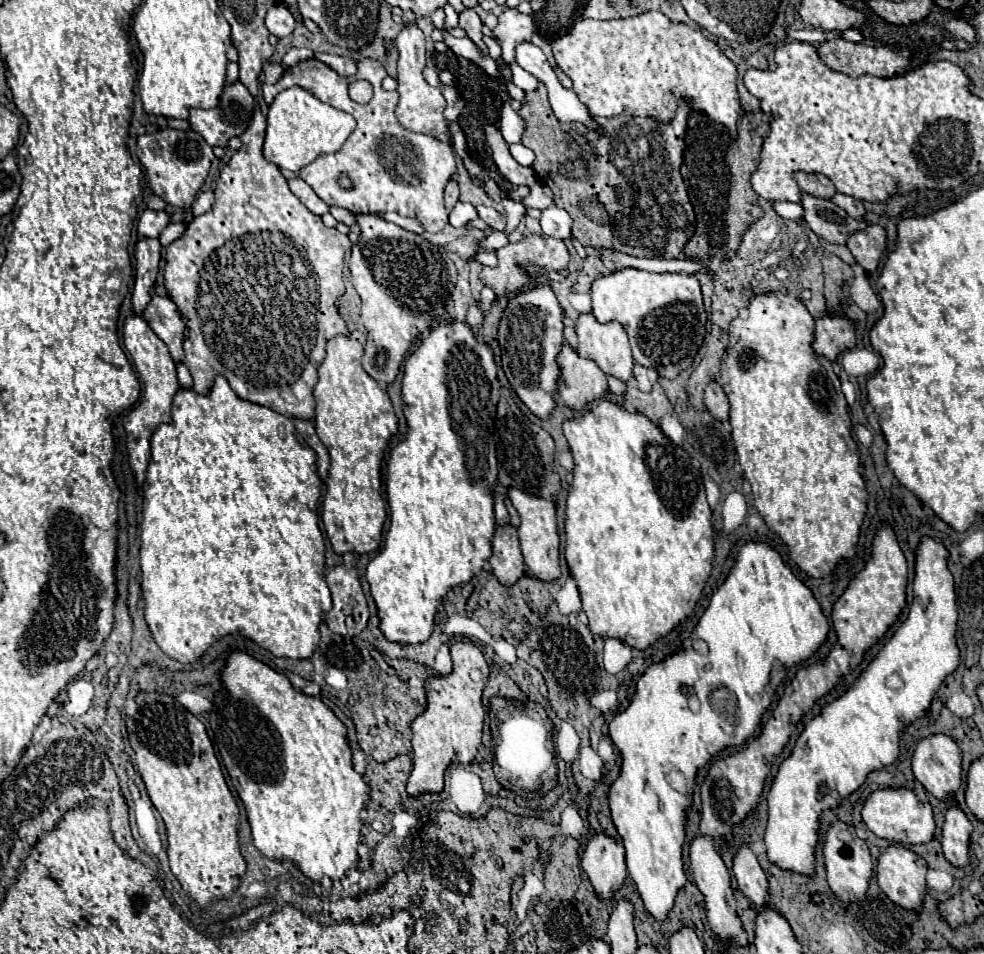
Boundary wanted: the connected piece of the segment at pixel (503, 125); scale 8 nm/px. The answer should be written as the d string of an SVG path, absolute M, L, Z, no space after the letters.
M507 102L503 106L503 112L501 112L501 122L499 122L499 130L505 138L507 144L515 144L521 140L523 132L525 132L525 122L517 116L513 102Z

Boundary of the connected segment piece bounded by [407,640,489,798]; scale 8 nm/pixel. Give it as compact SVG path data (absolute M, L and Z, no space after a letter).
M455 642L451 646L451 658L453 658L453 672L447 678L429 678L427 688L427 710L417 716L417 720L411 724L413 730L413 772L407 782L407 794L411 798L433 794L443 790L443 776L449 764L461 762L461 764L473 764L477 748L481 744L481 730L485 712L481 706L481 694L487 684L489 666L481 654L481 650L471 642Z

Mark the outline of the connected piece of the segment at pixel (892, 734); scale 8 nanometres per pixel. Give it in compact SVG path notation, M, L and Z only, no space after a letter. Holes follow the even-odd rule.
M923 538L917 548L913 604L907 620L897 628L893 638L881 648L865 672L851 684L847 694L827 704L801 732L791 756L783 760L767 796L769 824L765 830L767 860L781 870L799 874L815 874L815 846L819 840L819 816L825 808L837 808L851 792L855 792L873 770L889 766L899 754L899 738L905 726L929 712L931 700L947 674L959 666L959 648L955 642L957 604L955 584L947 568L947 548L935 538ZM891 680L903 680L901 688L891 688Z

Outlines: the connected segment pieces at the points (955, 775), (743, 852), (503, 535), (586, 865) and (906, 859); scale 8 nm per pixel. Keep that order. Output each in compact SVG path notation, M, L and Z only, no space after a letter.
M943 734L923 738L913 756L913 774L923 788L939 800L947 800L961 788L961 750Z
M741 846L733 860L733 874L739 882L739 890L749 898L749 902L755 908L761 908L767 904L769 890L767 890L767 876L763 874L755 854L749 846Z
M513 526L497 528L491 544L493 554L489 558L489 564L493 568L493 576L503 586L513 586L521 576L525 576L525 564L517 540L517 530Z
M597 834L589 840L581 866L601 900L611 900L627 878L625 850L621 848L621 842L605 834Z
M889 846L877 862L877 882L887 898L905 908L921 910L925 898L927 862L903 846Z

